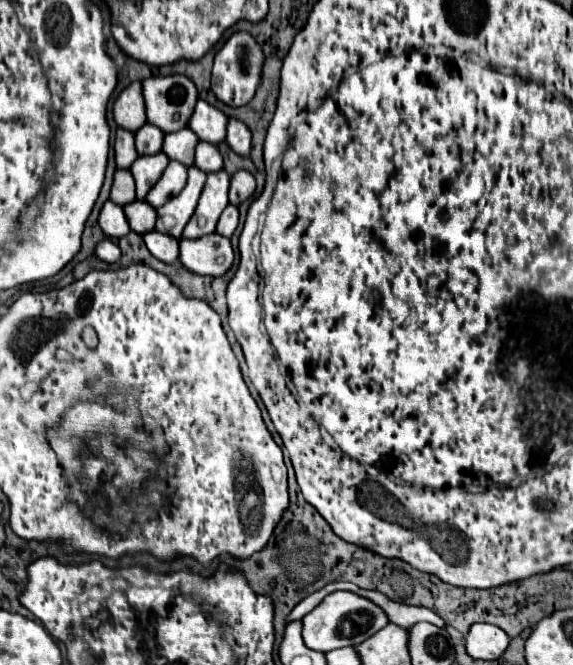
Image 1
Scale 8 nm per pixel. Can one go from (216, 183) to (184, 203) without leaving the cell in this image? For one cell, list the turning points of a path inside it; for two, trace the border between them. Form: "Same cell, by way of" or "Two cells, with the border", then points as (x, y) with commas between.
Two cells, with the border (182, 237), (183, 230), (187, 222), (193, 217), (201, 197), (207, 173)

